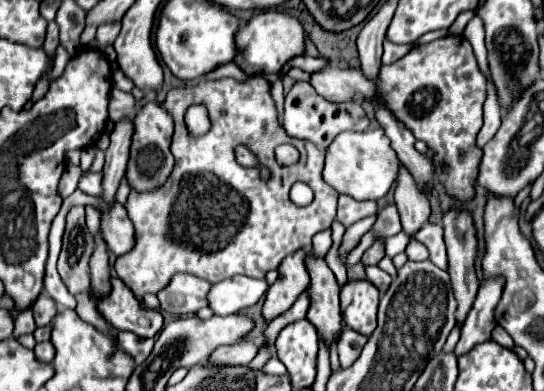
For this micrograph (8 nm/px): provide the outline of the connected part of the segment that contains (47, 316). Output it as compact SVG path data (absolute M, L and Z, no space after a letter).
M41 292L31 310L33 310L37 326L47 326L53 320L53 316L57 314L57 302L47 292Z

